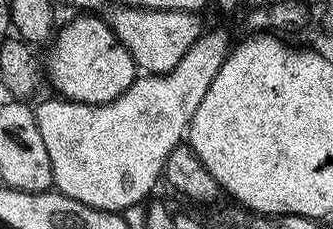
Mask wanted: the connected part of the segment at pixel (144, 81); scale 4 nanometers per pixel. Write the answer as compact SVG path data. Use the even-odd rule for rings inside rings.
M224 28L205 30L170 72L137 76L132 85L111 102L90 105L53 97L36 103L33 106L33 117L50 157L49 172L55 190L98 210L122 213L131 206L141 204L153 189L156 179L158 181L161 178L170 150L183 140L190 119L202 101L202 96L209 90L214 75L228 57L231 47Z

